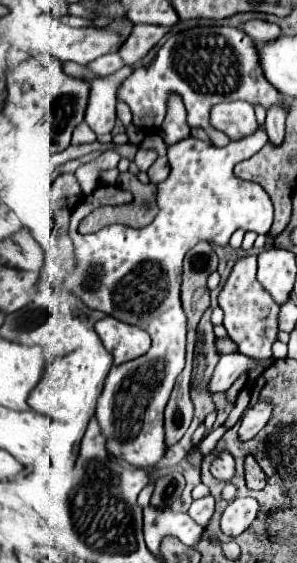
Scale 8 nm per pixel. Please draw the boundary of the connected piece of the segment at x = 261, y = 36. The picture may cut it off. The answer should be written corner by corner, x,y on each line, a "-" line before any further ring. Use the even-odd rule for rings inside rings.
253,19
253,21
245,23
241,29
243,29
253,41
257,41
257,43
269,43
271,39
281,37
281,29
279,29
275,23
269,23
269,21

